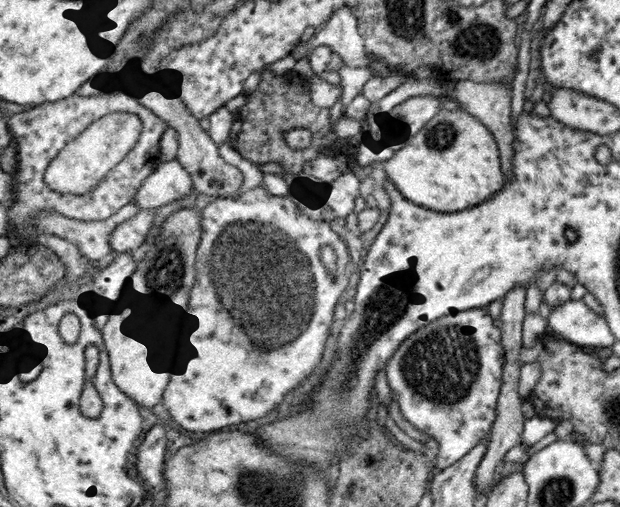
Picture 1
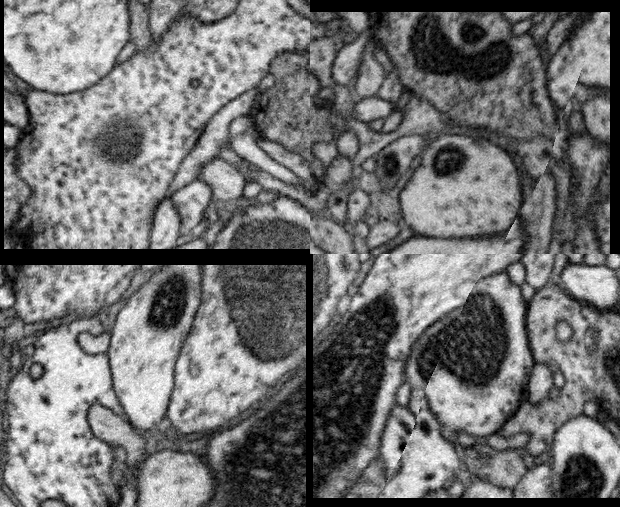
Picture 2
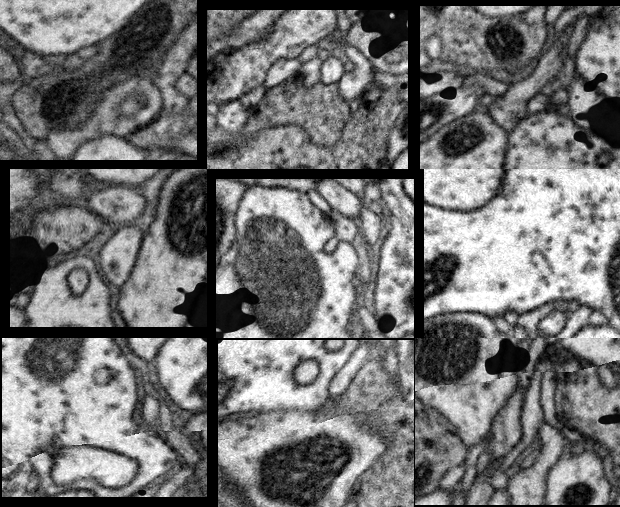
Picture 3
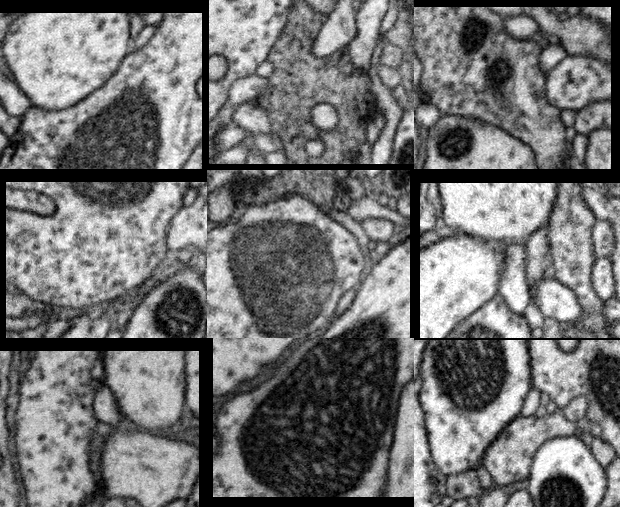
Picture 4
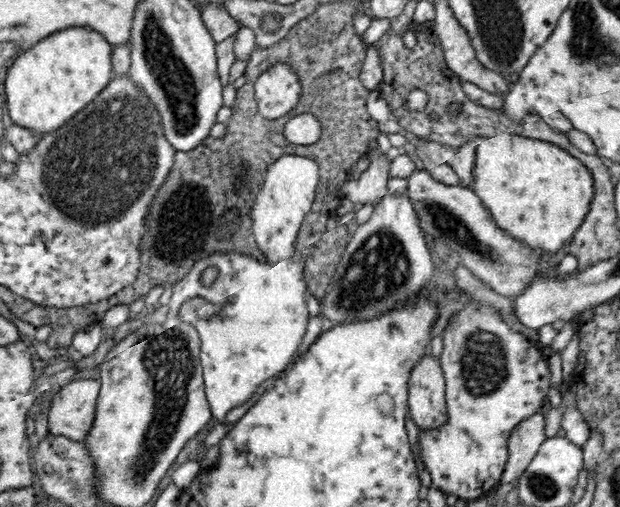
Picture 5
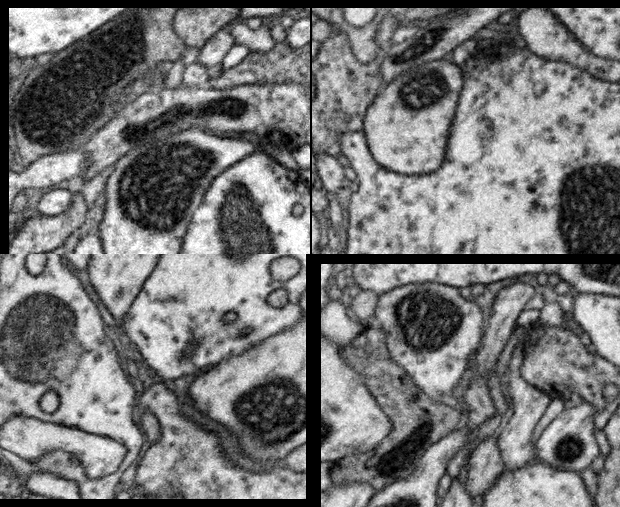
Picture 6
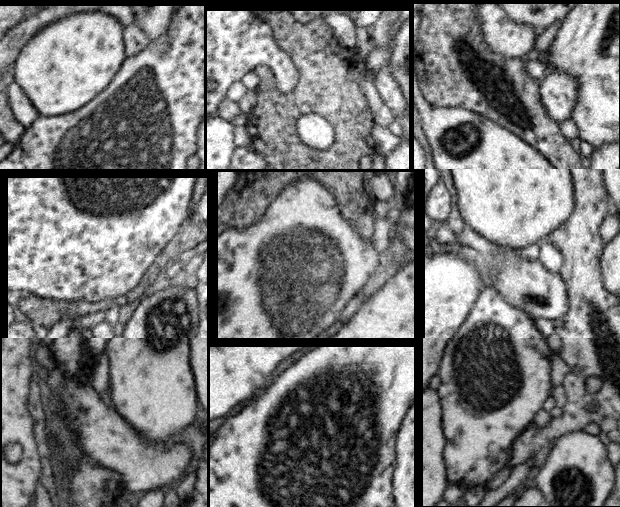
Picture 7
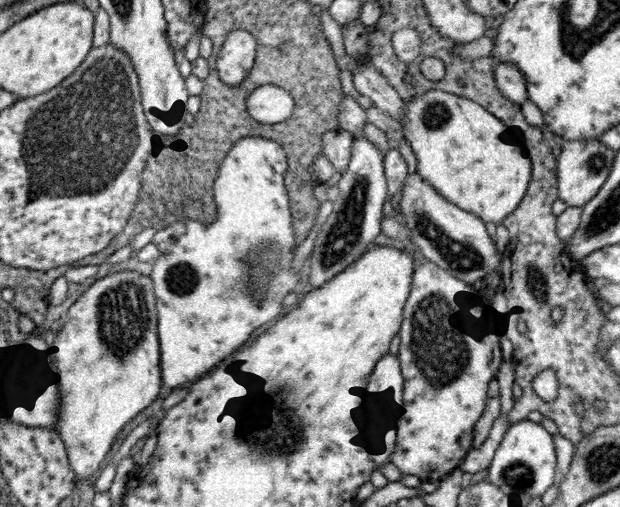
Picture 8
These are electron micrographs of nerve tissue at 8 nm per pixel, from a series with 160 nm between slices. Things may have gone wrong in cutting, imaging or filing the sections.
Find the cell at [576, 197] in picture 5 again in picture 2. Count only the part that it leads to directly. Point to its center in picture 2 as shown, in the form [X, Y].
[462, 190]

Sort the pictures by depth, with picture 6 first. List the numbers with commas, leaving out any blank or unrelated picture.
6, 3, 1, 2, 4, 7, 8, 5

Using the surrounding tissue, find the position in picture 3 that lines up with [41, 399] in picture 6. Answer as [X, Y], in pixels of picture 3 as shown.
[57, 411]

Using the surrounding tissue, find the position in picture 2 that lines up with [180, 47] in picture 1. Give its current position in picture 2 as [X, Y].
[199, 34]

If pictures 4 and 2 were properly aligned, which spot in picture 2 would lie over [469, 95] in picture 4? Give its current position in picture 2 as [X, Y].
[464, 114]

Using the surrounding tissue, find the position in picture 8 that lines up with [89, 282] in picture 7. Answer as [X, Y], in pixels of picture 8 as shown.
[48, 243]

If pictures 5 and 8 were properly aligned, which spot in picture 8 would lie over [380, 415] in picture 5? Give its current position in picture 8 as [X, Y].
[337, 393]

